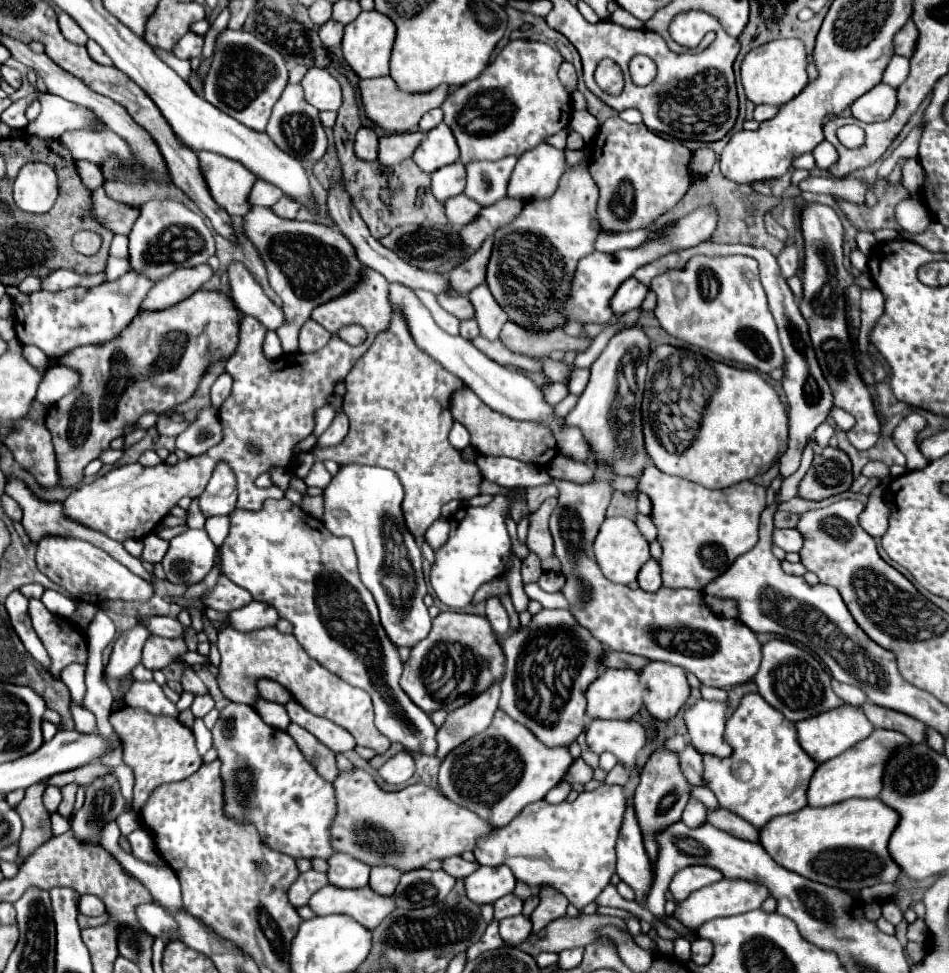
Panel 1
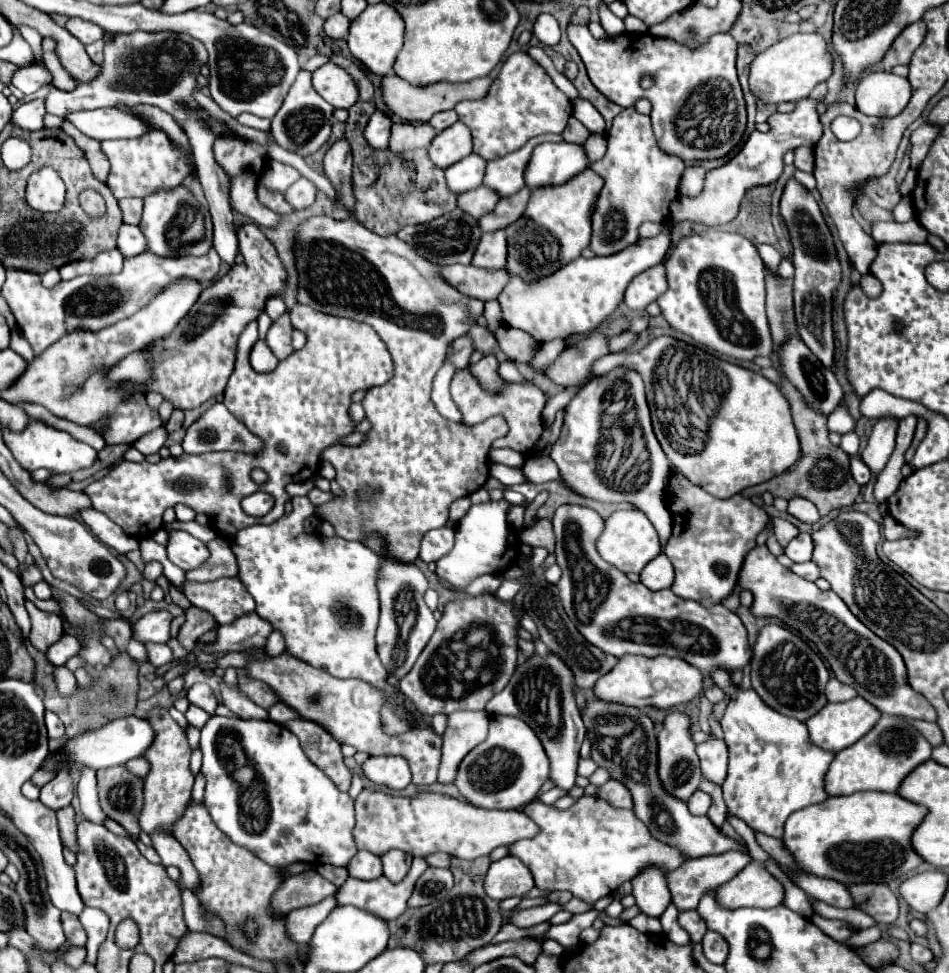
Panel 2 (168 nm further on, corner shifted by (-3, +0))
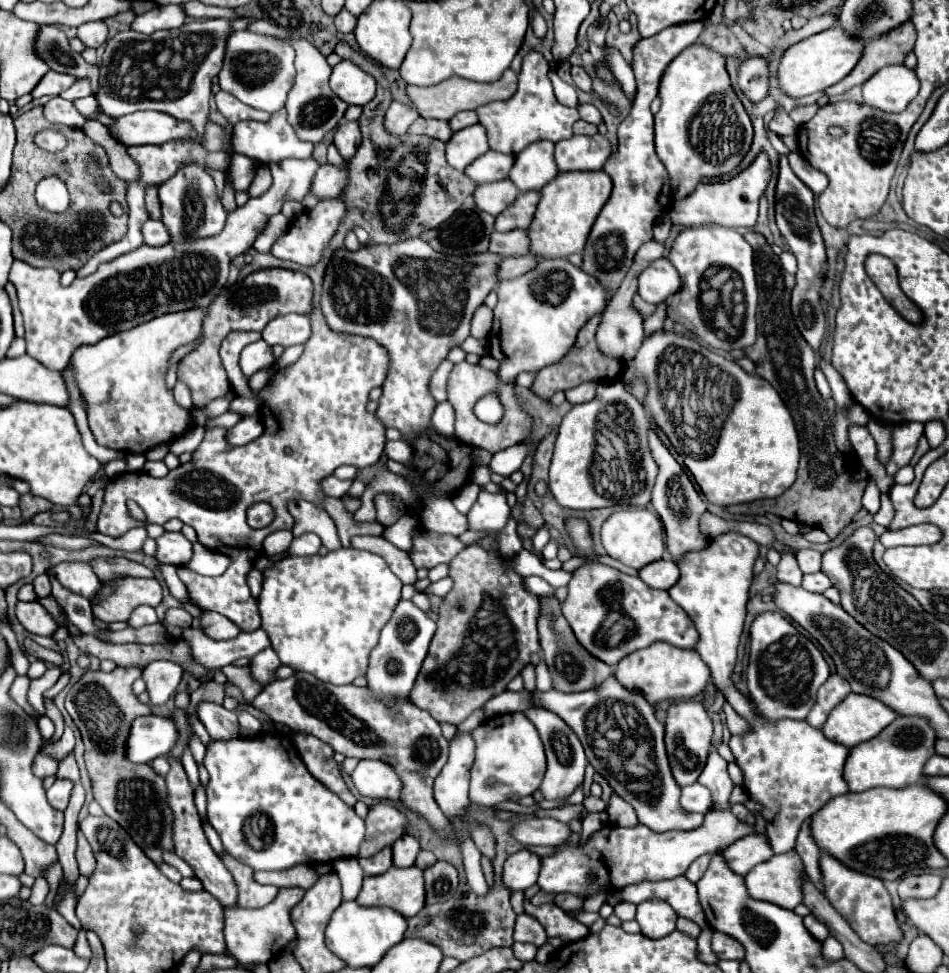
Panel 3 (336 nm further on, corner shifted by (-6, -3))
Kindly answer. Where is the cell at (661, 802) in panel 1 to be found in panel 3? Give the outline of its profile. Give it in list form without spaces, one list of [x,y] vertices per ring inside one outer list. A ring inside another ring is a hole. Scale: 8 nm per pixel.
[[[681,700],[669,706],[667,720],[665,720],[665,744],[667,744],[671,770],[679,786],[697,782],[701,768],[705,766],[707,756],[709,756],[711,736],[713,736],[713,724],[711,724],[711,716],[707,714],[707,708],[703,706],[703,702]]]

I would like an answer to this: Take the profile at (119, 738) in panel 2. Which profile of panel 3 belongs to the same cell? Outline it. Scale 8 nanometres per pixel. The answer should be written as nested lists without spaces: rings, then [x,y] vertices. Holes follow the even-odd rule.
[[[141,716],[133,722],[127,740],[127,758],[131,762],[151,762],[173,750],[179,730],[173,718],[167,716]]]

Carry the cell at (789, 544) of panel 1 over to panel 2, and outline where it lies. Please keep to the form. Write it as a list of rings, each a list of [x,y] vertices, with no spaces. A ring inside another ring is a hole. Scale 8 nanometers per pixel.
[[[798,533],[784,551],[794,563],[802,563],[802,561],[810,561],[812,557],[812,537],[810,533]]]

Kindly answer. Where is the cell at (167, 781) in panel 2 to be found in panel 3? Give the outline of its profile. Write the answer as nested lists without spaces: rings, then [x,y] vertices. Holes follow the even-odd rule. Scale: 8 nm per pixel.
[[[167,756],[171,762],[171,770],[165,776],[167,780],[167,788],[169,788],[169,806],[175,812],[175,824],[173,824],[173,840],[175,840],[175,852],[179,858],[183,858],[195,872],[195,876],[203,882],[205,890],[211,892],[221,904],[223,908],[233,908],[237,904],[237,884],[231,876],[231,872],[225,868],[225,864],[221,862],[221,858],[213,852],[213,848],[209,846],[209,840],[205,838],[205,832],[201,828],[201,820],[199,814],[195,810],[195,802],[193,802],[193,790],[189,786],[187,774],[181,766],[179,760]]]

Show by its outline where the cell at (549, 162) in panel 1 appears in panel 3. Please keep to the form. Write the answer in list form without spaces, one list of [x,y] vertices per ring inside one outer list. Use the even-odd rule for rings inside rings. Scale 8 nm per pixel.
[[[571,136],[555,144],[555,162],[559,170],[603,170],[613,148],[607,136]]]

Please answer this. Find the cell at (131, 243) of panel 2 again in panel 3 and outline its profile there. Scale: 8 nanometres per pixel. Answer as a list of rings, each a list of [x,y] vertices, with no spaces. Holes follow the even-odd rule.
[[[149,220],[143,224],[143,238],[149,246],[163,246],[171,240],[167,226],[161,220]]]

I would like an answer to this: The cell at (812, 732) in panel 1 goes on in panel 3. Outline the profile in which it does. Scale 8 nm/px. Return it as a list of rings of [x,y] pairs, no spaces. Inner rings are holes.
[[[851,692],[827,718],[821,728],[829,740],[855,748],[857,744],[873,738],[883,728],[887,728],[899,714],[887,704]]]

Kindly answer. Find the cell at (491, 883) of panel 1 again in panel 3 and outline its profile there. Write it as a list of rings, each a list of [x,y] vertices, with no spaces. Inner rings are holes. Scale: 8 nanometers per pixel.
[[[519,850],[507,858],[503,870],[503,882],[509,890],[525,892],[537,882],[541,870],[541,858],[529,850]]]

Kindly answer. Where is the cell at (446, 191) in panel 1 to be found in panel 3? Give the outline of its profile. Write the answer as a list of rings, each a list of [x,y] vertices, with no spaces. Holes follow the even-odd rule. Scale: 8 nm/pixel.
[[[489,150],[485,156],[479,156],[479,160],[475,160],[465,174],[471,176],[471,180],[485,184],[485,182],[497,182],[509,176],[509,170],[513,168],[515,156],[507,156],[495,150]]]

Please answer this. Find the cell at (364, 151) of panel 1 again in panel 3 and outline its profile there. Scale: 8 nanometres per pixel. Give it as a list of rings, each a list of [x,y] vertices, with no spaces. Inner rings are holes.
[[[393,102],[385,116],[385,130],[401,136],[415,122],[415,118],[419,118],[419,112],[415,112],[413,106],[403,104],[403,102]]]

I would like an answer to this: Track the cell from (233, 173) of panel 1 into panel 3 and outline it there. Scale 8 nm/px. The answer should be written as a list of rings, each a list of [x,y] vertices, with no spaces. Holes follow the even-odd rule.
[[[281,108],[281,112],[273,112],[267,122],[237,122],[233,126],[233,152],[251,156],[263,164],[267,162],[279,162],[283,158],[309,158],[313,152],[313,144],[307,144],[295,136],[295,130],[291,124],[287,124],[287,112]]]

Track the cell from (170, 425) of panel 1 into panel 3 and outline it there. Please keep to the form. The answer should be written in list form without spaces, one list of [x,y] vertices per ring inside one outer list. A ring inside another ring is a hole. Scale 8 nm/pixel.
[[[177,382],[175,384],[175,388],[173,388],[173,392],[175,392],[175,400],[183,406],[183,408],[193,408],[193,402],[191,402],[191,390],[187,390],[187,386],[183,384],[183,382]]]

